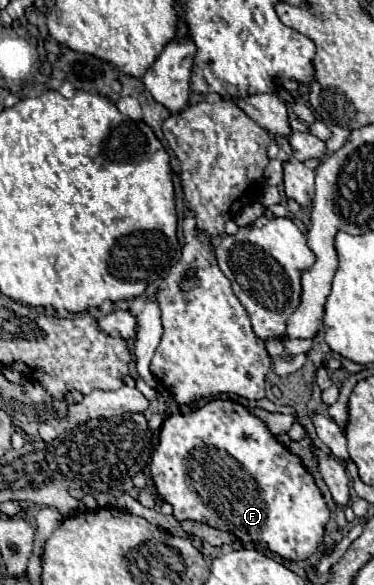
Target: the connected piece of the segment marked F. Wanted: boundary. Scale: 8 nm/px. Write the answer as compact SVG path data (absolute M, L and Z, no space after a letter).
M212 399L186 415L170 415L162 425L160 443L150 461L150 473L158 495L172 505L178 521L192 519L208 523L210 527L232 533L240 541L268 547L284 559L302 561L316 553L330 519L326 501L302 459L280 443L262 419L230 399Z

